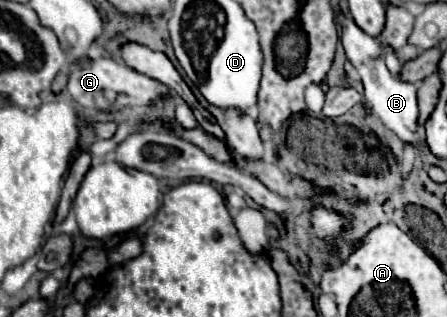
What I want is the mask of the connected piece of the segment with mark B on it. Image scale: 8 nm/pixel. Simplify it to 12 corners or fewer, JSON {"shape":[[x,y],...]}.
{"shape":[[351,16],[341,42],[365,100],[403,142],[421,150],[417,88],[395,80],[381,44]]}

